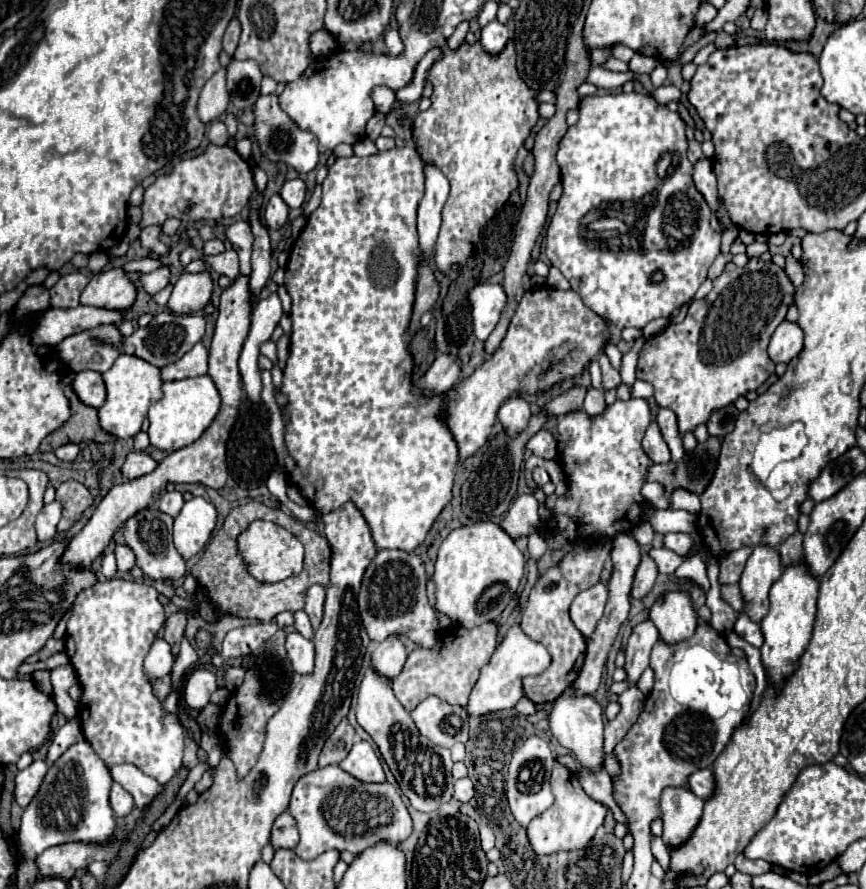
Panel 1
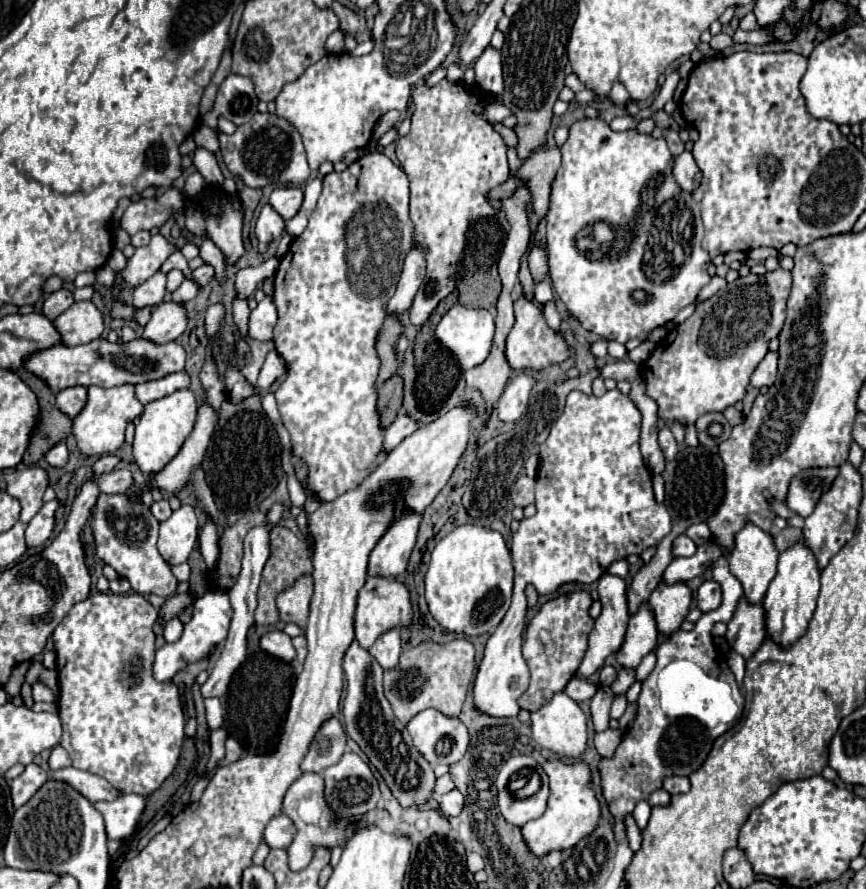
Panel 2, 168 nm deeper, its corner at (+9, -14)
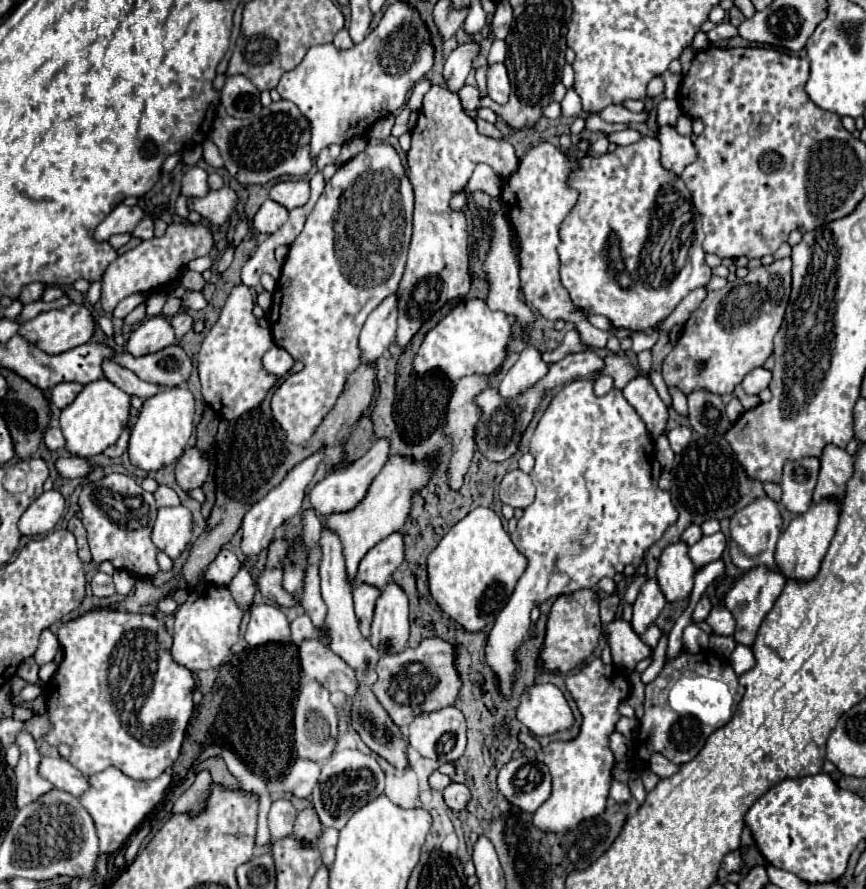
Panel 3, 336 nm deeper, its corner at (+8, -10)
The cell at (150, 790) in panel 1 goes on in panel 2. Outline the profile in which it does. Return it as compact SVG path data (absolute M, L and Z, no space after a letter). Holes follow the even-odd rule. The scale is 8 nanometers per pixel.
M63 767L59 771L53 771L51 777L55 781L71 785L75 791L79 791L91 803L115 799L115 795L119 795L119 791L113 789L105 779L99 779L99 775L91 775L89 771L79 771L75 767Z

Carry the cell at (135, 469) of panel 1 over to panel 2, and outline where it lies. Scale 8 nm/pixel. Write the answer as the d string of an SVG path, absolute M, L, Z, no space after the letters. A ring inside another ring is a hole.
M117 469L117 471L111 471L111 473L103 473L97 477L97 487L101 493L107 493L107 495L113 495L113 493L119 493L119 491L127 491L131 487L133 479L131 479L131 471L127 469Z

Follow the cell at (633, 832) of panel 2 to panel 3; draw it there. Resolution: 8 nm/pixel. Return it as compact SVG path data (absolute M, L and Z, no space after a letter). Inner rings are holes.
M612 779L612 783L610 783L610 797L612 797L614 801L618 801L618 803L628 803L628 801L632 801L632 795L630 795L628 785L622 783L622 781L616 781L616 779Z

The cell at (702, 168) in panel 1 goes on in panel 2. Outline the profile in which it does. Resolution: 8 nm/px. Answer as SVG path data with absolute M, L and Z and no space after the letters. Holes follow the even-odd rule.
M685 149L681 155L673 157L671 161L673 161L671 171L673 171L673 177L679 183L679 187L693 191L695 189L695 183L701 181L701 175L699 175L699 167L697 167L691 151Z

